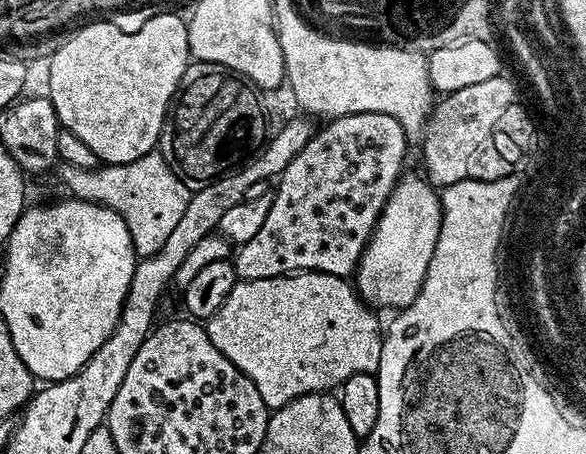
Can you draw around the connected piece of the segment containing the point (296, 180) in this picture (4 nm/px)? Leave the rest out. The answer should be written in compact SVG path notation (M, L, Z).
M356 111L354 115L338 115L325 128L318 130L310 139L309 144L303 148L300 153L287 165L287 169L279 177L276 184L277 191L273 195L273 204L270 212L267 213L267 219L259 228L259 233L255 237L240 244L239 250L235 255L235 266L237 269L238 280L242 279L274 279L280 275L292 275L299 271L322 271L328 275L339 275L349 277L357 270L357 263L361 259L361 254L365 252L365 246L369 244L369 239L373 235L373 227L377 219L381 216L381 210L385 208L385 203L389 199L389 194L397 185L397 180L402 178L403 170L401 166L405 163L405 138L407 132L401 126L400 121L391 117L387 113L375 113L374 111Z

